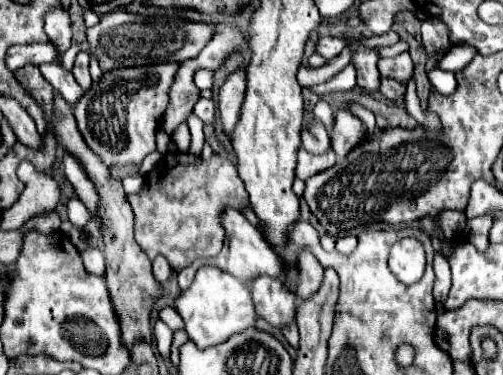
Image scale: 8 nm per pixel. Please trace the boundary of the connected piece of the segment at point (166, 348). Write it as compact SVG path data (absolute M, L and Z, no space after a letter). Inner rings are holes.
M157 321L155 323L155 339L157 339L157 349L159 349L159 355L163 359L169 359L171 355L171 341L173 341L173 331L163 323L163 321Z

